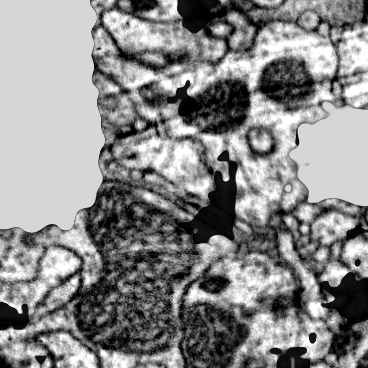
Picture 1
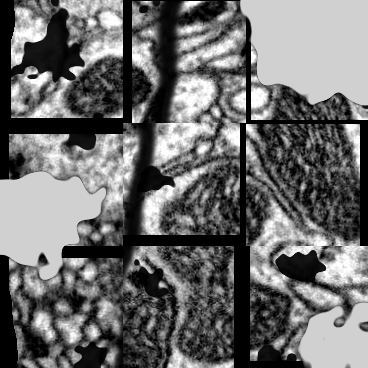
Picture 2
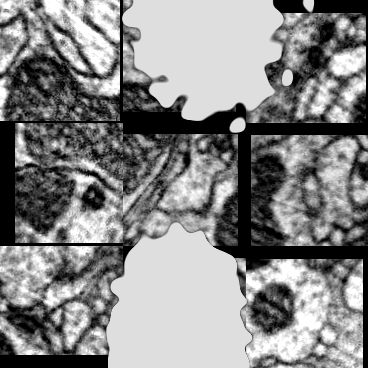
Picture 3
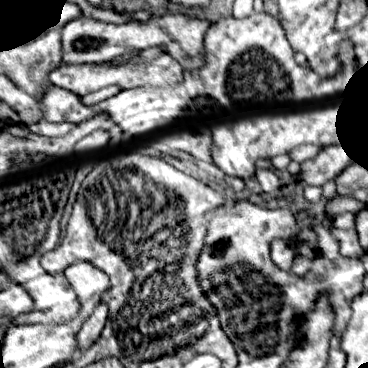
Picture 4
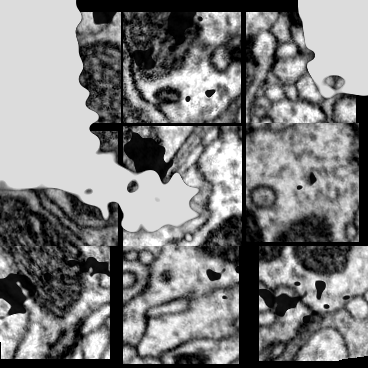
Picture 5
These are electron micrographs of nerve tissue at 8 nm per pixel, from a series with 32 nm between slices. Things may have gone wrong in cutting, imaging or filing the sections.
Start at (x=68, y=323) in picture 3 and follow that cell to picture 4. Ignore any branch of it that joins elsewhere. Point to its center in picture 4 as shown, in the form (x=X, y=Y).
(x=338, y=206)

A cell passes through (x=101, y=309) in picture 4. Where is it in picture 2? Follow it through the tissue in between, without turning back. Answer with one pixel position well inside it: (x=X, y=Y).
(x=321, y=298)

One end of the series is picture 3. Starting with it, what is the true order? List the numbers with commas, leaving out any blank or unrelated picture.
3, 1, 5, 4, 2

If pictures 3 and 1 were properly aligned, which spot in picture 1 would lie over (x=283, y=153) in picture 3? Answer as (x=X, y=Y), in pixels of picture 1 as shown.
(x=129, y=84)

